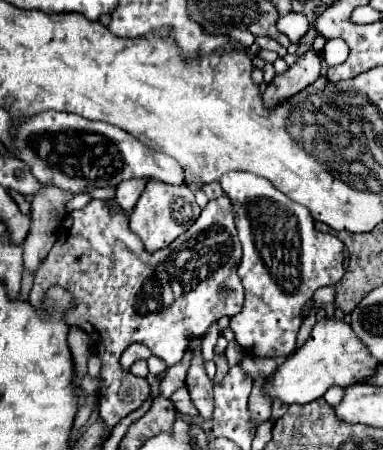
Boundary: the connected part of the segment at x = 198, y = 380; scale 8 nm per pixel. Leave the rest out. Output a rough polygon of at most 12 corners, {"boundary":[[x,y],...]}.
{"boundary":[[190,337],[192,363],[186,387],[200,417],[212,419],[212,381],[200,355],[200,337]]}

